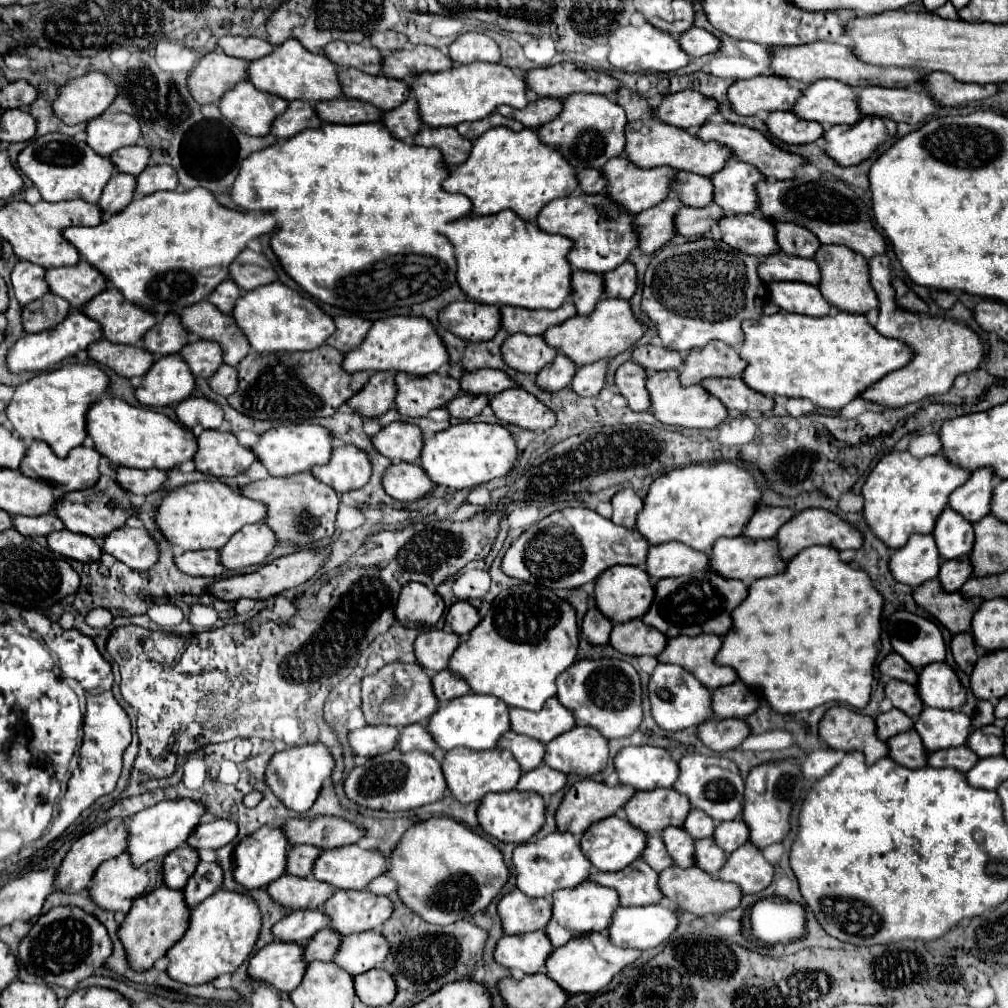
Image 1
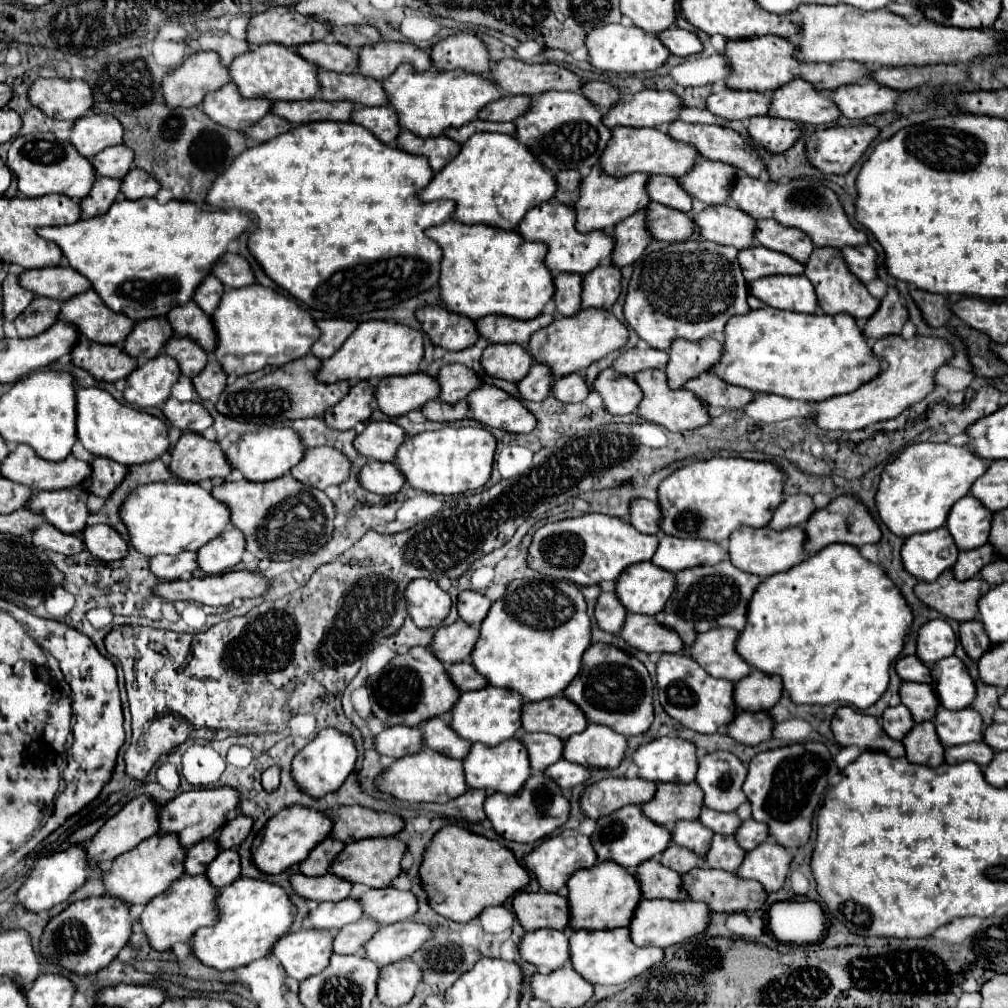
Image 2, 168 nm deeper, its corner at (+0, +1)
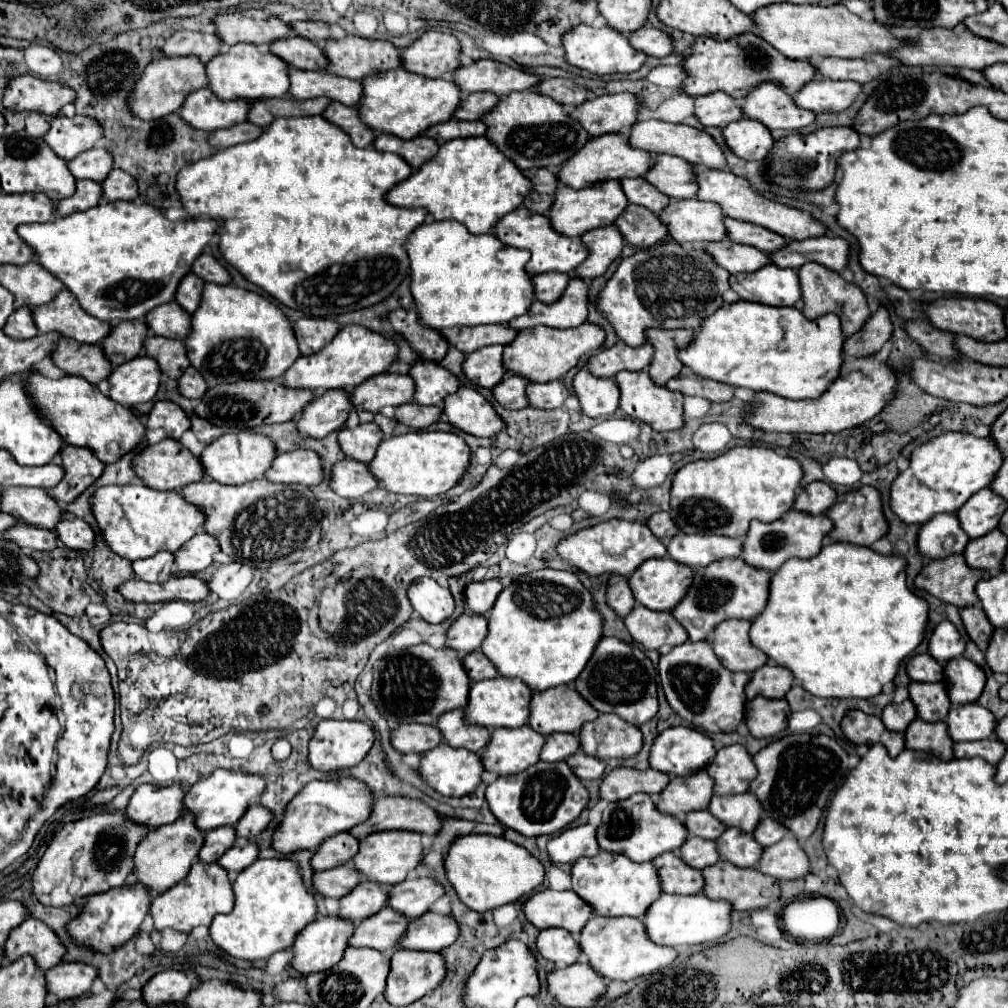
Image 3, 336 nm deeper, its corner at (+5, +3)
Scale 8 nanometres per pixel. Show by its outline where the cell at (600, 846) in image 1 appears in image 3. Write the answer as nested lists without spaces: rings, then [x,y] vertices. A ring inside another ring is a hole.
[[[636,793],[624,801],[610,803],[602,813],[602,825],[598,827],[598,845],[604,851],[624,853],[636,861],[652,861],[666,851],[678,851],[686,843],[688,831],[682,819],[656,809],[648,793]]]

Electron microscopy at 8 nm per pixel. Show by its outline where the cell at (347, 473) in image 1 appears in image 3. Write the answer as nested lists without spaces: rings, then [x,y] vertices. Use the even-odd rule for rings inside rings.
[[[306,449],[280,453],[264,477],[270,483],[302,483],[306,487],[318,485],[322,481],[320,457],[314,451]]]

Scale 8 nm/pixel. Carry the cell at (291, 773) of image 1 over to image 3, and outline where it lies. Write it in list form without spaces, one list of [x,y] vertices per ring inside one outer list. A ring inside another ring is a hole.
[[[324,719],[318,725],[318,733],[310,739],[310,765],[318,771],[334,771],[334,769],[344,769],[344,767],[354,767],[358,765],[370,747],[374,745],[374,729],[362,721],[332,721]]]

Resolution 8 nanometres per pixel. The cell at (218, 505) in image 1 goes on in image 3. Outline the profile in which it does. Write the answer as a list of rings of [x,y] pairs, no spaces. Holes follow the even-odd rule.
[[[112,485],[112,487],[98,487],[92,495],[92,513],[98,521],[100,533],[106,541],[106,545],[116,553],[122,555],[128,561],[146,559],[156,555],[158,551],[176,551],[180,549],[198,529],[204,525],[204,513],[198,507],[192,507],[184,501],[184,497],[176,491],[154,491],[146,485]]]

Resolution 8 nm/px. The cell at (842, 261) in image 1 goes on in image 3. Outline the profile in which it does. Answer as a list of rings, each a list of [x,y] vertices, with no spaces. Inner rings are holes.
[[[806,263],[800,271],[798,271],[798,277],[800,277],[800,287],[802,287],[802,301],[804,301],[804,307],[802,307],[802,313],[806,319],[816,319],[820,315],[826,315],[826,313],[836,313],[842,321],[842,331],[844,335],[854,335],[856,331],[862,329],[862,325],[866,323],[866,319],[870,317],[870,309],[868,309],[868,303],[866,303],[866,297],[864,293],[860,291],[860,287],[844,281],[836,271],[830,271],[826,267],[820,267],[818,263]]]

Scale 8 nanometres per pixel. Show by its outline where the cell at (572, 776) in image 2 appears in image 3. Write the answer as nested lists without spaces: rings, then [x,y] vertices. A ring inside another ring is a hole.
[[[578,751],[576,755],[572,755],[568,759],[568,765],[572,767],[572,771],[582,779],[582,781],[590,781],[590,779],[598,779],[604,775],[606,763],[598,757],[586,755],[584,751]]]

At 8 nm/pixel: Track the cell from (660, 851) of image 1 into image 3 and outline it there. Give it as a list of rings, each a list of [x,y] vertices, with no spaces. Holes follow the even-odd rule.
[[[696,835],[688,837],[688,841],[678,851],[678,855],[688,865],[692,865],[696,869],[704,869],[704,867],[710,867],[710,865],[720,861],[718,851],[716,851],[716,843],[708,841],[708,839],[698,839]]]

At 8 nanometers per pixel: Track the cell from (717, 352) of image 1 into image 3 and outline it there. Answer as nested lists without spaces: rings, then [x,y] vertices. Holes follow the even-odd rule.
[[[646,329],[646,337],[654,347],[654,359],[648,373],[656,385],[664,385],[682,371],[682,363],[676,353],[692,341],[692,335],[694,333],[688,329]]]

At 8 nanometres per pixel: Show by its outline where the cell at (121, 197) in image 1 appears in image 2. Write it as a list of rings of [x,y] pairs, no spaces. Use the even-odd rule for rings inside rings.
[[[97,177],[91,193],[81,199],[81,209],[85,217],[99,217],[107,213],[107,209],[119,199],[119,179],[111,177]]]

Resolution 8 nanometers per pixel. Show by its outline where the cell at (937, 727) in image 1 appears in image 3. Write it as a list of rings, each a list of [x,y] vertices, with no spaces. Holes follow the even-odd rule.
[[[978,703],[952,705],[946,723],[948,723],[948,733],[954,741],[988,739],[996,729],[996,719],[992,711],[988,711]]]

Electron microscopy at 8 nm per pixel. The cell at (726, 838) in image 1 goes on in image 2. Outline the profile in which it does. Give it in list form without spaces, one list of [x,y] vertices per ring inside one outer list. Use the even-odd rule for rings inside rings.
[[[747,819],[741,823],[741,827],[735,831],[735,841],[739,843],[739,847],[743,847],[745,851],[755,849],[759,843],[763,843],[769,837],[767,833],[767,825],[757,823],[755,819]]]

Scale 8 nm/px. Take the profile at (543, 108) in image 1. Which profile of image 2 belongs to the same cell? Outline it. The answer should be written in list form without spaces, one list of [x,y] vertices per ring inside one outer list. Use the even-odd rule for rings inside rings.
[[[507,95],[507,97],[501,97],[499,101],[485,105],[479,117],[487,121],[515,121],[519,113],[527,113],[529,103],[531,103],[531,97],[527,95]]]

